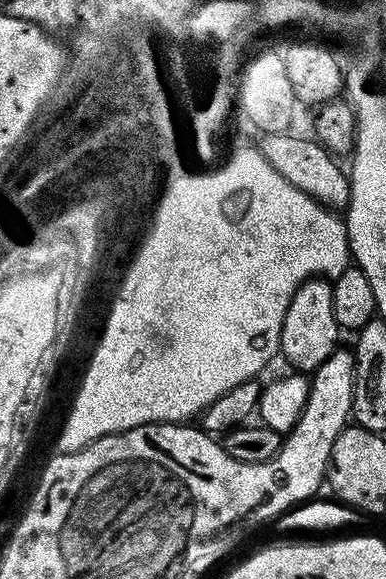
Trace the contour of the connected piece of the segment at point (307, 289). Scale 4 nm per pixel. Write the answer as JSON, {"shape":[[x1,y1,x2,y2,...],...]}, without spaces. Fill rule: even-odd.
{"shape":[[309,277,294,291,290,307,284,316,280,332,279,352,296,371,315,371,338,348,336,341,342,336,340,324,334,319,332,281,323,277]]}

